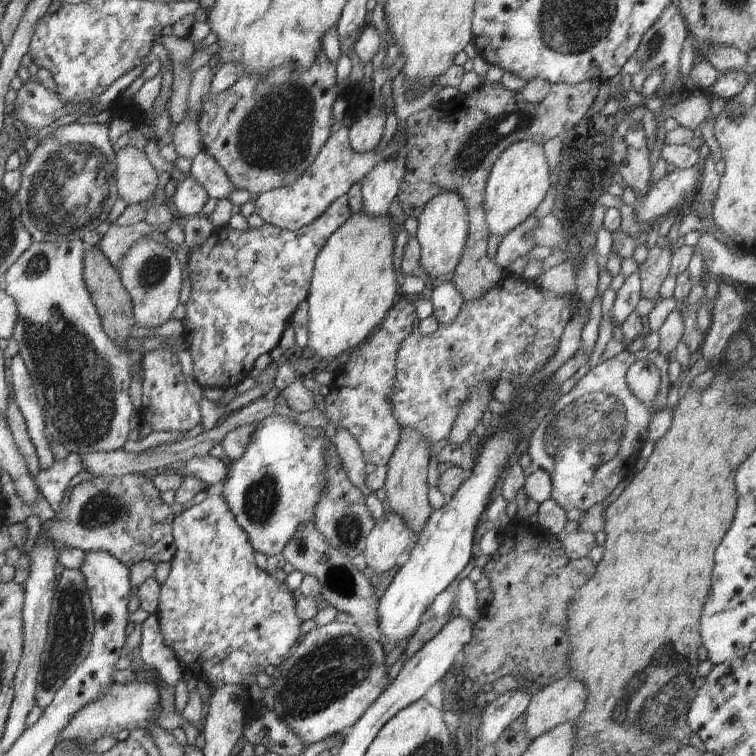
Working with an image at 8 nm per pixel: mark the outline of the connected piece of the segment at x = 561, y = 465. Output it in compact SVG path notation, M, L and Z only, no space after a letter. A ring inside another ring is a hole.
M642 349L637 353L628 350L619 355L601 362L596 367L591 368L583 376L574 388L560 400L556 401L548 414L538 421L538 427L529 440L528 453L531 462L534 462L540 469L545 470L552 483L551 499L559 504L567 513L573 508L588 510L601 504L624 478L633 476L636 472L636 461L640 457L640 450L643 444L649 440L649 422L651 414L666 407L668 400L668 390L671 388L669 379L669 360L664 354L657 351L647 351ZM647 360L656 365L661 376L659 393L648 407L634 396L627 385L625 376L630 365L636 361Z

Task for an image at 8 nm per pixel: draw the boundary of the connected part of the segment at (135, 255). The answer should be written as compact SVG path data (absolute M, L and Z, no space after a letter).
M146 236L126 253L118 269L122 284L131 298L136 326L156 328L171 319L178 306L182 269L177 253Z

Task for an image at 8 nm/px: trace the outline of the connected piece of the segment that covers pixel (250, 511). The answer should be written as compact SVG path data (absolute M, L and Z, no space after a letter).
M272 414L256 424L256 430L251 438L250 444L246 447L245 453L238 461L229 463L229 475L224 486L221 487L220 493L224 497L226 504L230 507L232 514L235 516L236 522L246 531L250 544L255 552L261 552L266 556L279 556L286 543L295 535L298 525L314 520L315 506L317 500L321 497L321 492L325 489L325 456L327 448L332 442L325 436L325 429L303 429L298 423L291 418L282 415Z

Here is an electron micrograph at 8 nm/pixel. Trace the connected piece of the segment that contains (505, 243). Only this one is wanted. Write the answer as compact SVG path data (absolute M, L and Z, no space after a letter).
M532 215L522 221L514 230L507 232L499 247L496 255L492 259L496 266L504 270L520 256L528 254L535 247L533 243L533 228L536 226L537 219Z

